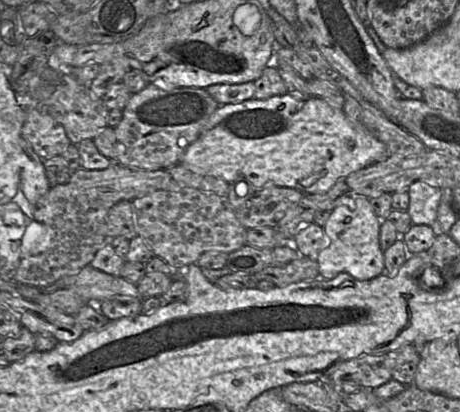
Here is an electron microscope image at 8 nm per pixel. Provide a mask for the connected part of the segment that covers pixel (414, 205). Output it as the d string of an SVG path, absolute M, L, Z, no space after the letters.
M417 180L408 187L407 209L412 224L436 226L437 211L444 190L425 181Z

